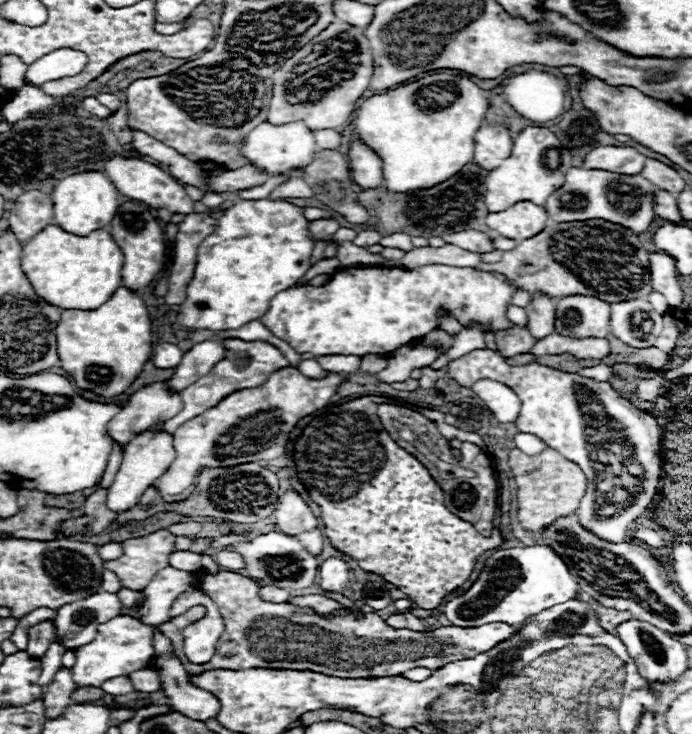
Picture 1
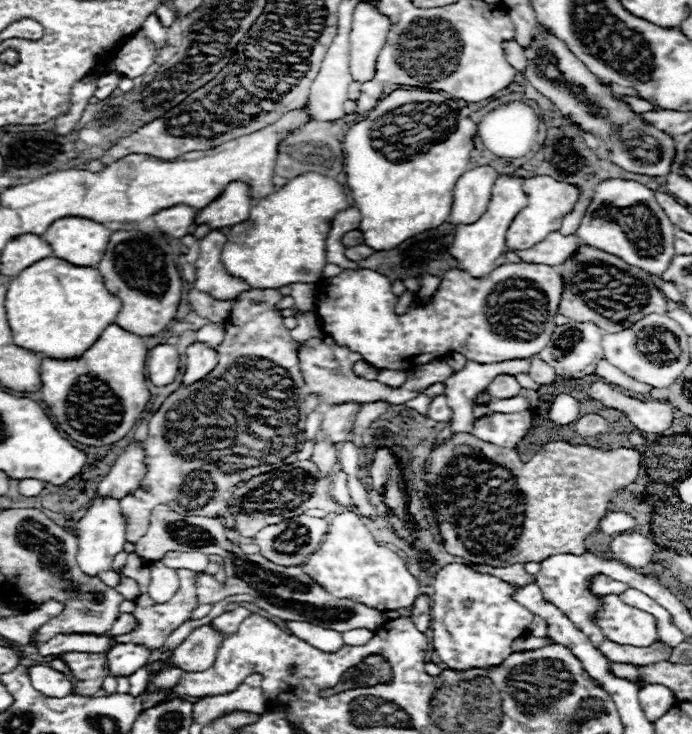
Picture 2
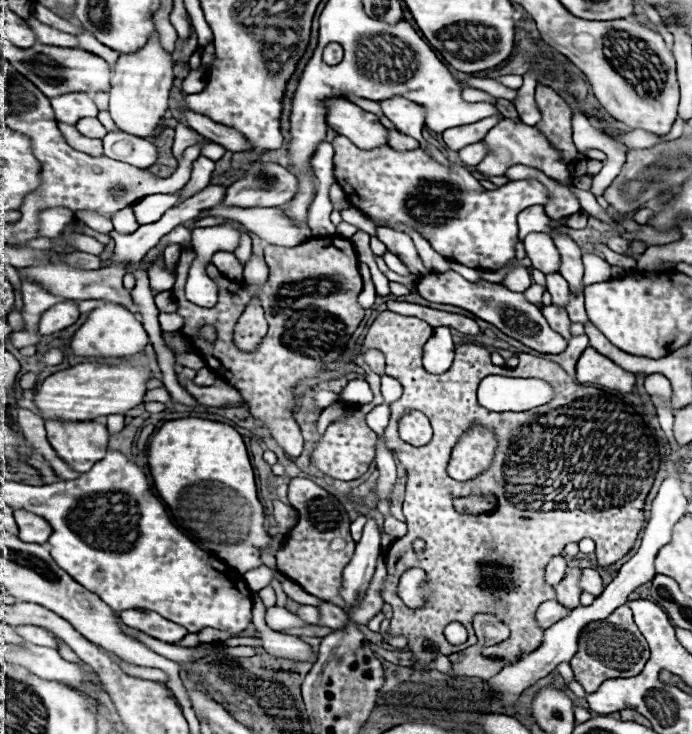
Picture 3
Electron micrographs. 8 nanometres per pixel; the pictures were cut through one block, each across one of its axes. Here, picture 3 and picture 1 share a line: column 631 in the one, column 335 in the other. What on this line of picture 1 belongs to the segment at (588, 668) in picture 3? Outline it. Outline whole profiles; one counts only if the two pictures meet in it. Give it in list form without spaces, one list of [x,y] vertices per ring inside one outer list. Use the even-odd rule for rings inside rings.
[[[220,570],[218,574],[204,574],[204,580],[200,582],[200,590],[210,596],[216,606],[222,612],[224,618],[224,632],[220,640],[216,642],[216,654],[212,656],[210,662],[206,664],[192,664],[188,658],[184,660],[184,638],[182,630],[200,618],[204,614],[202,606],[192,606],[188,612],[176,616],[174,620],[160,624],[158,628],[174,642],[176,654],[186,666],[190,674],[202,674],[210,670],[246,670],[246,668],[270,668],[270,670],[312,670],[328,676],[338,676],[338,678],[380,678],[380,676],[394,676],[402,674],[404,670],[410,668],[442,668],[450,660],[462,660],[466,656],[476,656],[478,652],[486,652],[486,648],[492,648],[498,644],[498,640],[506,640],[514,632],[514,626],[508,624],[484,624],[484,626],[474,626],[474,628],[460,628],[460,626],[442,626],[430,632],[412,632],[412,630],[394,630],[384,624],[384,620],[374,614],[374,612],[362,612],[362,616],[356,616],[350,610],[336,610],[328,616],[318,616],[312,608],[300,608],[290,602],[266,602],[260,598],[260,582],[248,576],[242,576],[238,572],[226,572]]]

